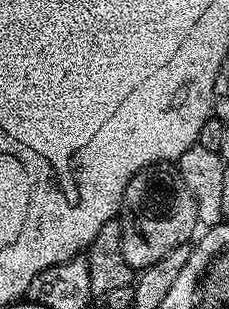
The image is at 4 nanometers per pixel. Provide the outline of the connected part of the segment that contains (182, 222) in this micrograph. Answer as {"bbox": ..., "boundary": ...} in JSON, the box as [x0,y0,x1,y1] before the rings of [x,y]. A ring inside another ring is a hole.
{"bbox":[118,165,197,269],"boundary":[[[153,165],[147,170],[140,171],[126,185],[124,201],[120,206],[118,218],[122,225],[122,257],[126,257],[126,261],[134,269],[143,269],[154,265],[154,261],[162,261],[162,257],[166,257],[170,249],[178,249],[178,245],[188,243],[191,235],[197,234],[196,199],[179,174],[175,170],[168,170],[172,169],[164,165]]]}

